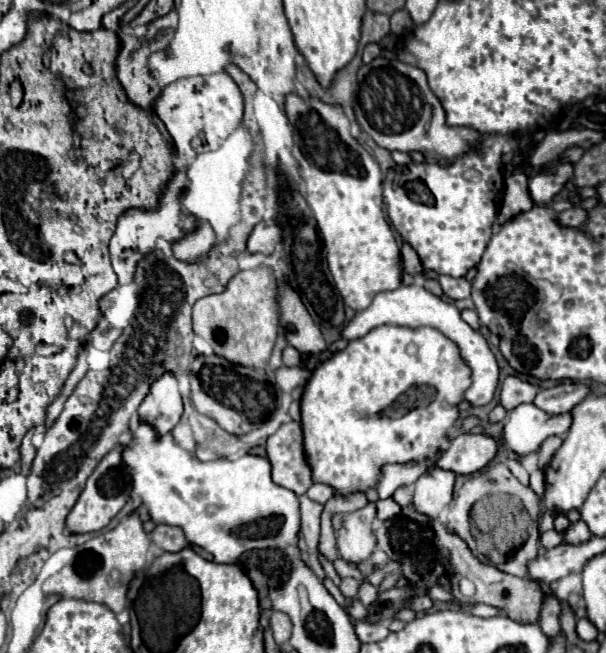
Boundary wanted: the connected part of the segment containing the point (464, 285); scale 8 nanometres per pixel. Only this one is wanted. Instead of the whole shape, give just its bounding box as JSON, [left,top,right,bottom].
[438,276,472,300]

